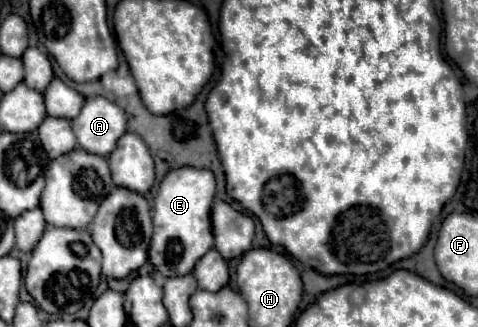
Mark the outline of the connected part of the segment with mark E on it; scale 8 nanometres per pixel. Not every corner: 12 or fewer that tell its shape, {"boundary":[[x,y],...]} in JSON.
{"boundary":[[171,169],[155,197],[149,261],[191,273],[213,247],[209,169]]}

